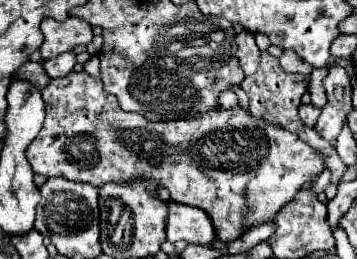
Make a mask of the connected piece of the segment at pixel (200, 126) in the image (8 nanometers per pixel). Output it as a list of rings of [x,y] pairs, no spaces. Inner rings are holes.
[[[72,70],[64,78],[52,78],[48,86],[42,88],[42,98],[46,102],[46,120],[40,134],[26,148],[26,158],[36,174],[46,178],[62,176],[74,182],[88,182],[92,186],[100,186],[110,180],[130,180],[134,176],[156,180],[160,186],[168,188],[171,201],[202,208],[212,218],[216,236],[224,242],[232,242],[240,236],[242,218],[248,218],[250,226],[270,222],[276,212],[294,198],[302,184],[324,170],[322,156],[296,134],[256,120],[240,106],[232,110],[214,108],[204,116],[186,120],[148,122],[140,114],[124,112],[116,96],[104,92],[102,80],[88,76],[84,70]]]

